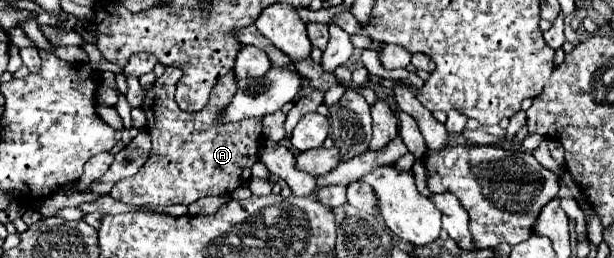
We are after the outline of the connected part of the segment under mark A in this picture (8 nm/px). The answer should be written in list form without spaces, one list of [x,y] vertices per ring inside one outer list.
[[[167,67],[155,85],[145,93],[143,111],[147,115],[147,131],[151,133],[153,149],[147,163],[137,175],[121,179],[113,185],[111,197],[127,205],[189,205],[203,197],[217,197],[235,191],[241,181],[251,177],[251,165],[257,161],[257,147],[261,145],[261,119],[247,119],[231,125],[215,125],[219,109],[235,95],[235,77],[225,75],[211,91],[209,103],[203,111],[183,113],[175,103],[175,85],[183,72]]]

